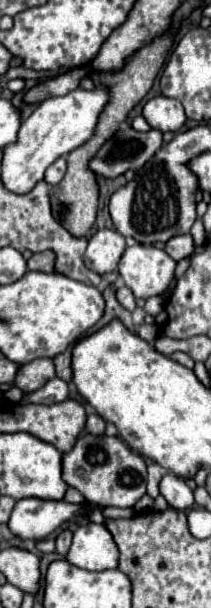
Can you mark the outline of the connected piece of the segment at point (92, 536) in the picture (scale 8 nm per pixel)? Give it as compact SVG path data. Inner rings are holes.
M85 524L75 530L65 558L83 570L107 570L117 568L119 550L103 524Z

